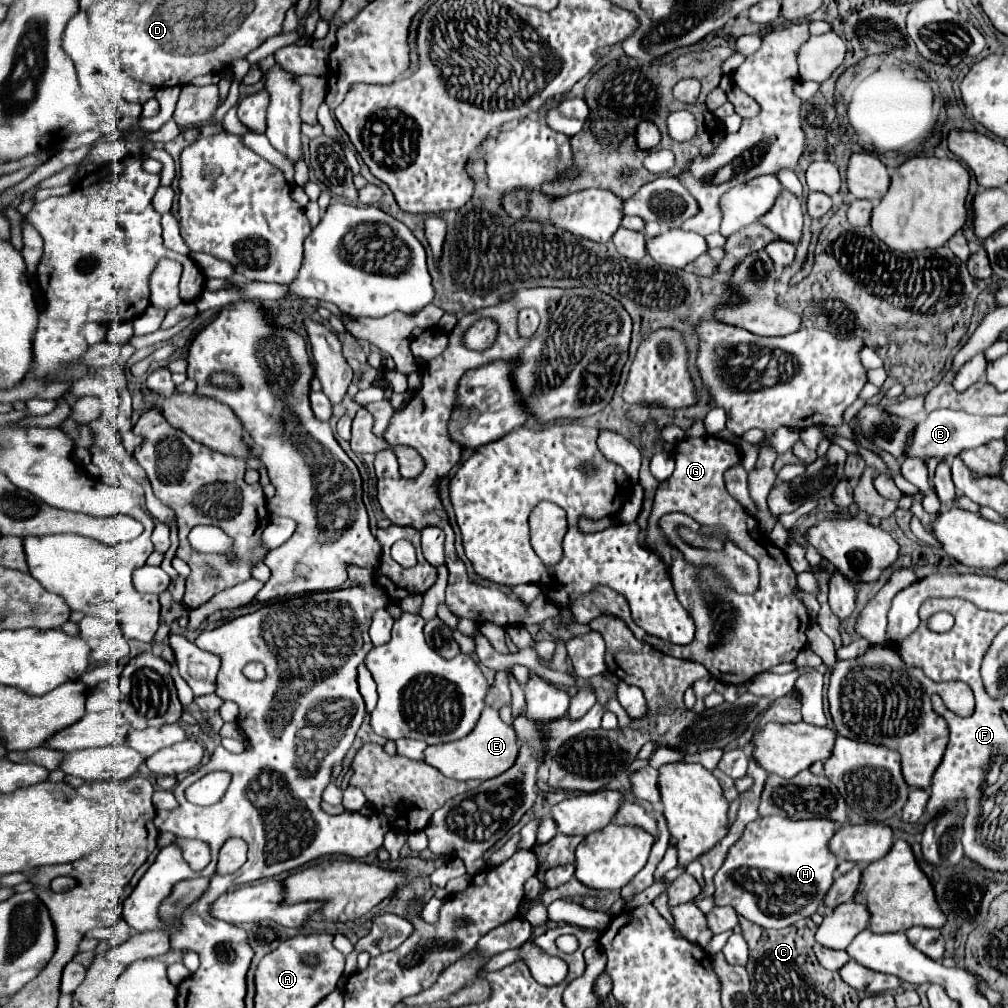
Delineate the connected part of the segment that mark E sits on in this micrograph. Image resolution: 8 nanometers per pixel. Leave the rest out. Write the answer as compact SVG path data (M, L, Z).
M491 706L485 708L481 714L481 720L477 722L477 728L465 740L449 742L449 744L437 744L437 746L427 746L425 748L425 762L433 768L437 768L441 774L453 778L453 780L489 780L505 770L509 770L519 756L519 742L513 726L505 724L499 716L499 712Z

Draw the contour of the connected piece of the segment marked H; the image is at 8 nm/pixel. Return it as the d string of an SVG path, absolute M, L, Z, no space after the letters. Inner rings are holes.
M765 816L749 822L739 842L729 850L727 860L715 874L717 906L733 906L739 916L763 928L787 928L797 920L811 916L823 902L833 884L837 858L829 850L829 840L837 832L833 820L789 820L781 816ZM751 872L775 872L775 890L745 890L743 880Z

